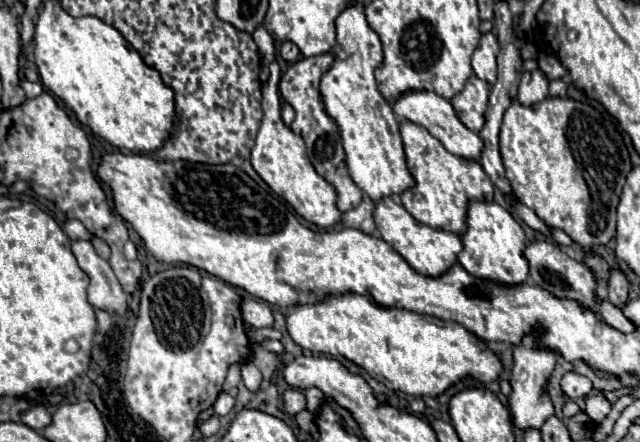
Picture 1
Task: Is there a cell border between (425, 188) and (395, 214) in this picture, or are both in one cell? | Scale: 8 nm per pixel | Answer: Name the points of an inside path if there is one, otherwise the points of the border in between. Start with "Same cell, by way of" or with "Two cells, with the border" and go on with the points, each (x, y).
Two cells, with the border (399, 200), (406, 208), (406, 211), (420, 223), (428, 225), (432, 229), (449, 231), (461, 236)

